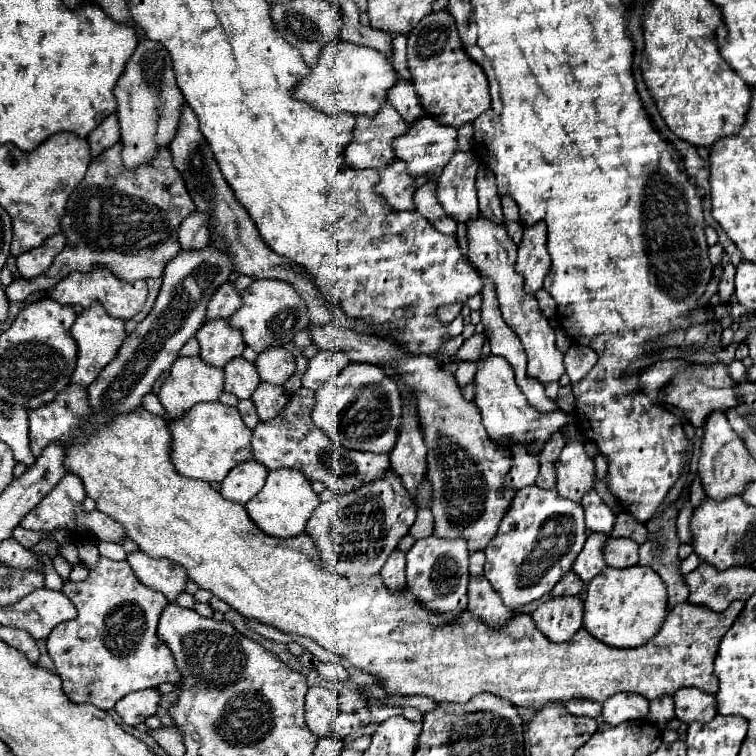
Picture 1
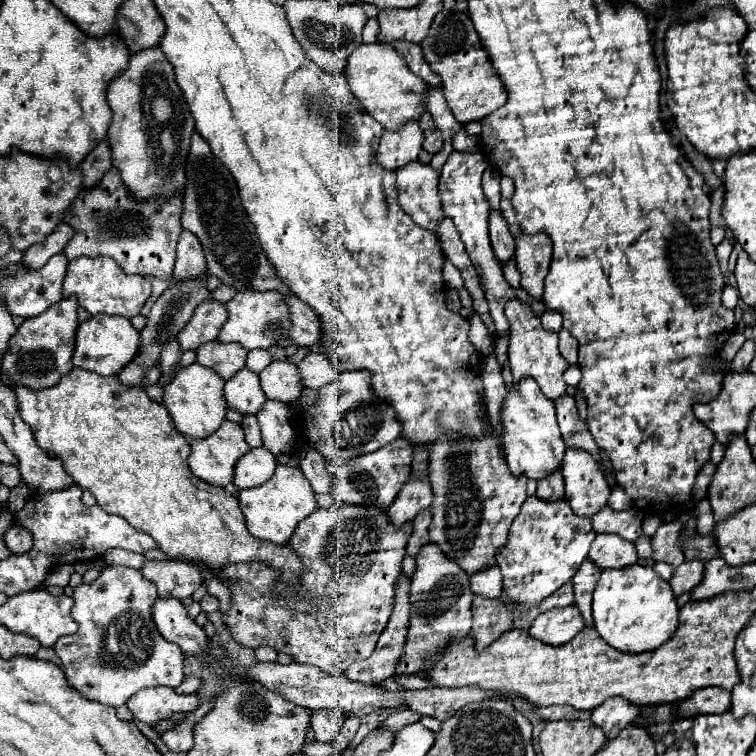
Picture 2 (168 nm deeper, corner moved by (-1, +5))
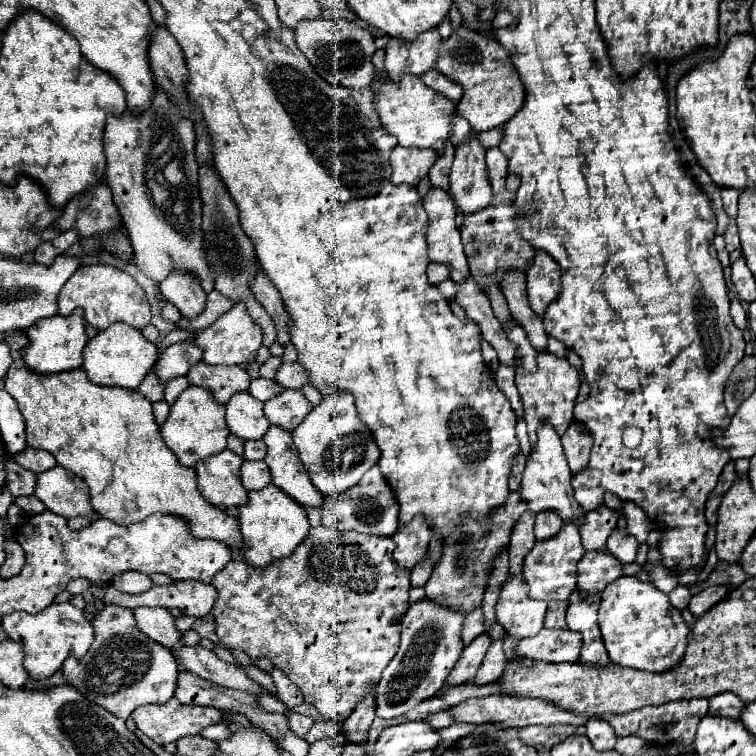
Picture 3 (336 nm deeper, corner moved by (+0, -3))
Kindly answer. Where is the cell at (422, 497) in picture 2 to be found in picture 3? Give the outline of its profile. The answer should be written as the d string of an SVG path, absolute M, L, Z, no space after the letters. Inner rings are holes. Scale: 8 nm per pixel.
M415 517L415 521L399 525L393 535L393 541L397 545L393 551L393 559L397 561L397 565L413 569L413 565L417 565L425 557L429 547L427 521L423 521L423 517Z

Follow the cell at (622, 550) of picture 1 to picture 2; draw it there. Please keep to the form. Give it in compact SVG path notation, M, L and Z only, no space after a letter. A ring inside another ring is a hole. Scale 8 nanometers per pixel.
M614 533L598 535L590 547L588 559L596 563L600 569L612 569L612 567L628 567L638 561L636 547L628 545L622 537L616 537Z

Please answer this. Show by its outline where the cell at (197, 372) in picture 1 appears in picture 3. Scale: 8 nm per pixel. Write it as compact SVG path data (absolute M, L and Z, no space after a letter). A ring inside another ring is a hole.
M189 385L179 397L177 401L171 405L169 417L167 421L161 425L161 435L165 445L177 455L177 459L187 465L193 467L195 461L205 459L213 453L219 453L227 447L227 423L225 423L225 405L219 405L219 401L215 401L211 397L209 389L203 387L193 387Z

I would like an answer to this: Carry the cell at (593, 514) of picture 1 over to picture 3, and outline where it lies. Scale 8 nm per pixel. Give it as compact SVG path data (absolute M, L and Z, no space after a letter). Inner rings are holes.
M615 529L615 533L611 533L611 537L607 539L607 545L605 545L619 561L623 563L631 563L635 561L635 555L637 555L637 539L633 535L629 535L625 529Z

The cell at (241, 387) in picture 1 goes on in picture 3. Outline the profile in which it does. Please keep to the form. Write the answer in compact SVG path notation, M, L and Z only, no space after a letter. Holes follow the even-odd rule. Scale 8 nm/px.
M235 393L225 405L227 409L227 427L233 435L247 439L263 439L269 429L269 421L263 413L263 403L255 401L251 393Z

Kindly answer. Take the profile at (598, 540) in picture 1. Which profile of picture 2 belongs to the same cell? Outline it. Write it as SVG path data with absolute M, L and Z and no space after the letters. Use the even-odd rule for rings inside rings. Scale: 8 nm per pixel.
M584 561L584 565L580 565L580 569L576 571L576 575L572 577L572 585L574 585L574 605L580 609L586 627L594 627L592 623L592 593L596 589L596 583L602 575L602 569L592 565L592 561Z

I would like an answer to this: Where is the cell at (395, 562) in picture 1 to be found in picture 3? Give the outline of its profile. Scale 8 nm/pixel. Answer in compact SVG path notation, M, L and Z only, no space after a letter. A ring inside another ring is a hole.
M371 687L371 693L359 701L359 705L353 709L353 713L345 719L343 735L345 741L351 743L363 743L367 739L367 729L371 727L375 719L375 687Z

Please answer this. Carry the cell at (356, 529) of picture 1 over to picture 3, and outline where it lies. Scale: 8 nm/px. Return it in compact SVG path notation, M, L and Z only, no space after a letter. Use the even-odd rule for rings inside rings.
M327 525L311 527L309 535L297 549L283 559L271 561L267 567L253 567L245 559L231 559L215 577L218 592L212 609L219 641L227 649L245 651L251 659L267 657L277 665L327 719L343 719L355 709L367 689L379 683L383 669L399 649L401 619L409 607L409 571L395 565L391 553L395 543L391 537L339 533Z

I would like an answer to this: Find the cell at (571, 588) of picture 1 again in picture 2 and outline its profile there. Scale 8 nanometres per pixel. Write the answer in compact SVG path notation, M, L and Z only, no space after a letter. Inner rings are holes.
M566 583L566 585L562 585L556 593L552 593L550 597L546 597L546 599L540 603L540 613L550 611L550 609L554 609L554 607L568 607L568 605L572 605L572 601L574 601L572 583Z

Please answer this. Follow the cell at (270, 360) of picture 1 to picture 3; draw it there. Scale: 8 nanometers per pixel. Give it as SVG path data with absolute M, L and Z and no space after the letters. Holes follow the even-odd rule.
M281 389L271 401L265 401L265 415L271 425L281 425L293 431L313 409L307 397L297 389Z

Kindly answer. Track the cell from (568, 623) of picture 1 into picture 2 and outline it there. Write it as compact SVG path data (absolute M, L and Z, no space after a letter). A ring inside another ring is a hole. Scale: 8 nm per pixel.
M570 605L562 609L552 609L538 615L530 627L530 637L546 645L566 645L584 629L584 619L580 611Z

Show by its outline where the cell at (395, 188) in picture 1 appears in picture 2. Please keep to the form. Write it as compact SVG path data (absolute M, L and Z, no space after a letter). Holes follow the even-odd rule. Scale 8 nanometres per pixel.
M414 161L404 169L396 171L400 205L402 209L424 229L438 231L440 221L444 219L442 201L438 197L438 177L440 173L430 165Z

